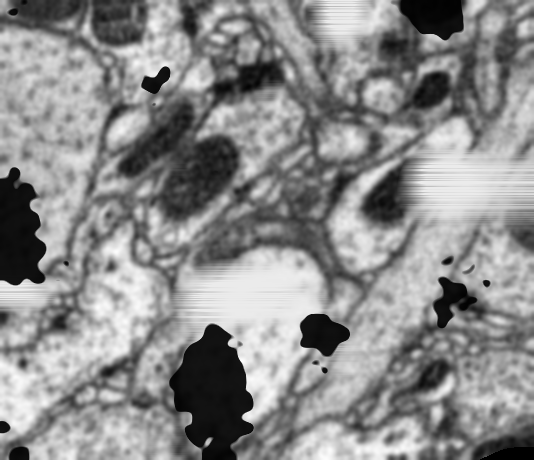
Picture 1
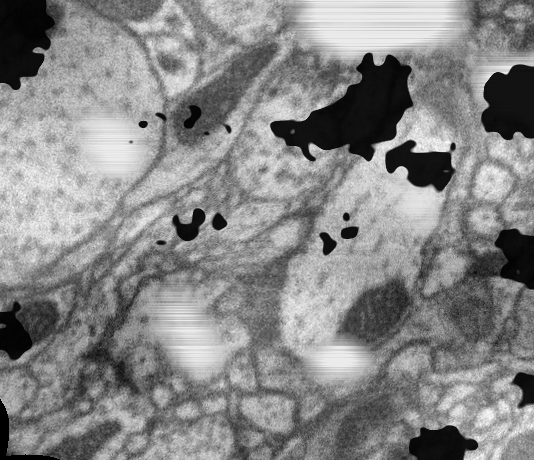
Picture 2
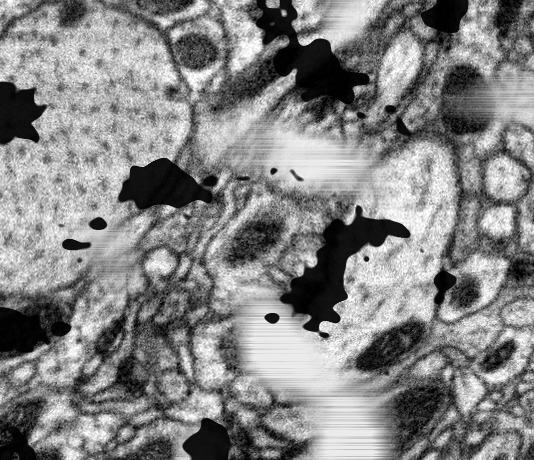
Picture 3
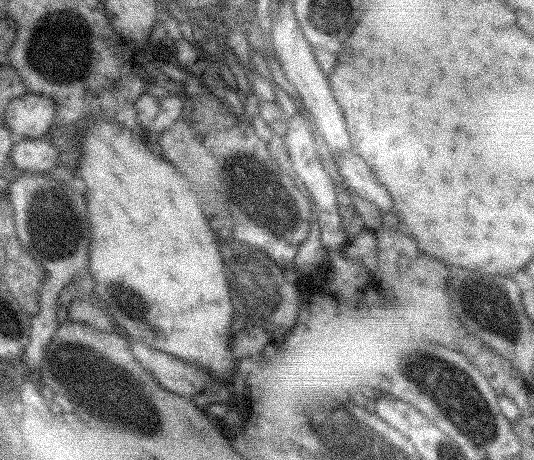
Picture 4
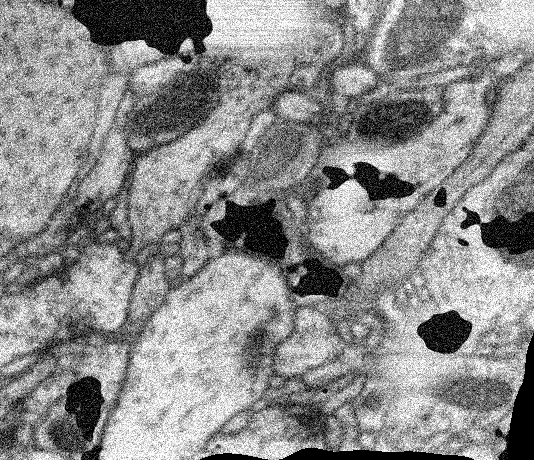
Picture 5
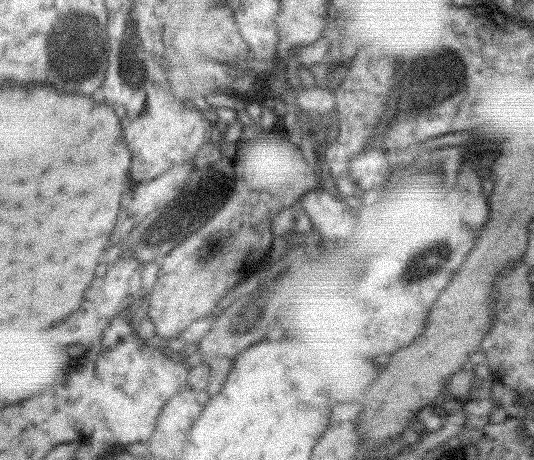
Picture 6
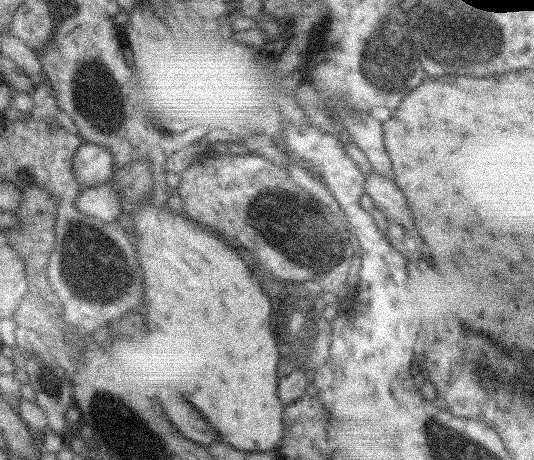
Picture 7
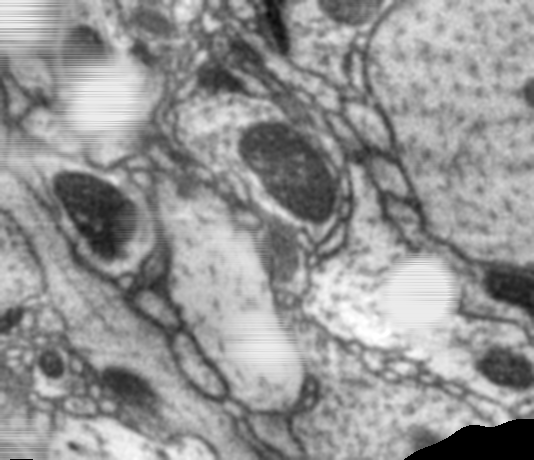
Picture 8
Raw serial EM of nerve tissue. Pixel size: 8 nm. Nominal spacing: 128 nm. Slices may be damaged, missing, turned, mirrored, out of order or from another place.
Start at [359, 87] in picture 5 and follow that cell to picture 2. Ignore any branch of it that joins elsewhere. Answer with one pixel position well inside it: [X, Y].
[489, 183]

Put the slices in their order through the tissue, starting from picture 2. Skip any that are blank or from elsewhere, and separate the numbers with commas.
2, 3, 4, 7, 8, 1, 6, 5

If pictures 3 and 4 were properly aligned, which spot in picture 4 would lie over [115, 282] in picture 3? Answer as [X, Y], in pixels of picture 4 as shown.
[391, 248]

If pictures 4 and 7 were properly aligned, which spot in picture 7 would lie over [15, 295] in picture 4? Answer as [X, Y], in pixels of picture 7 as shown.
[41, 330]

